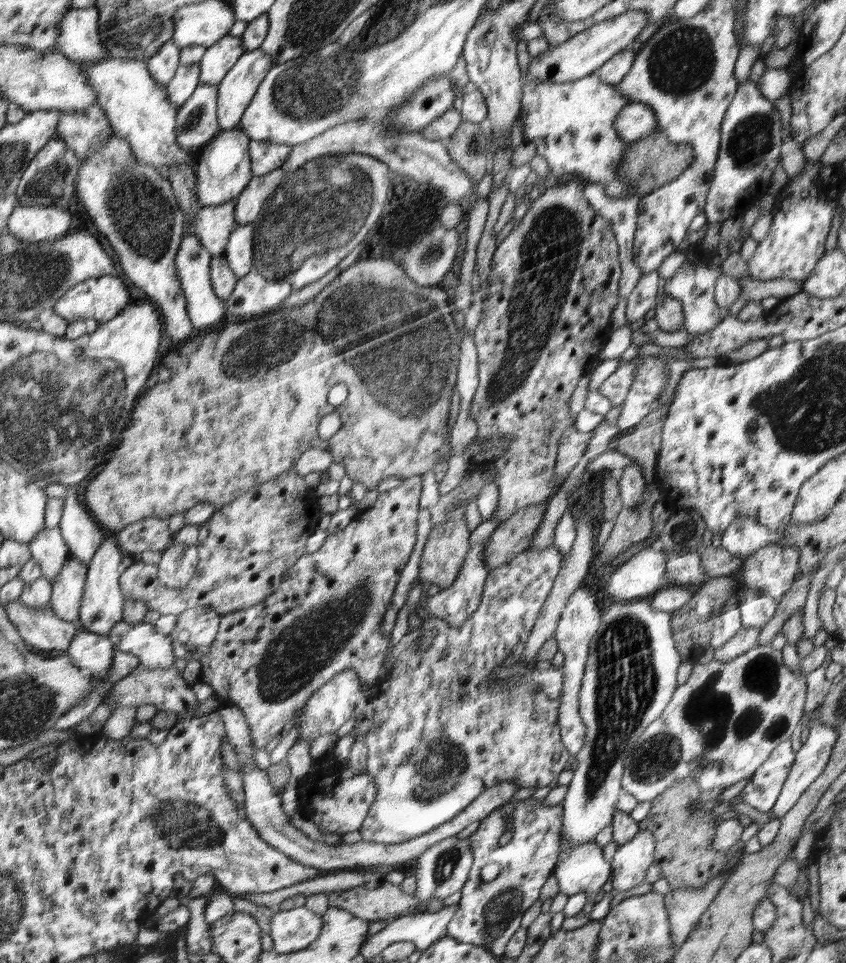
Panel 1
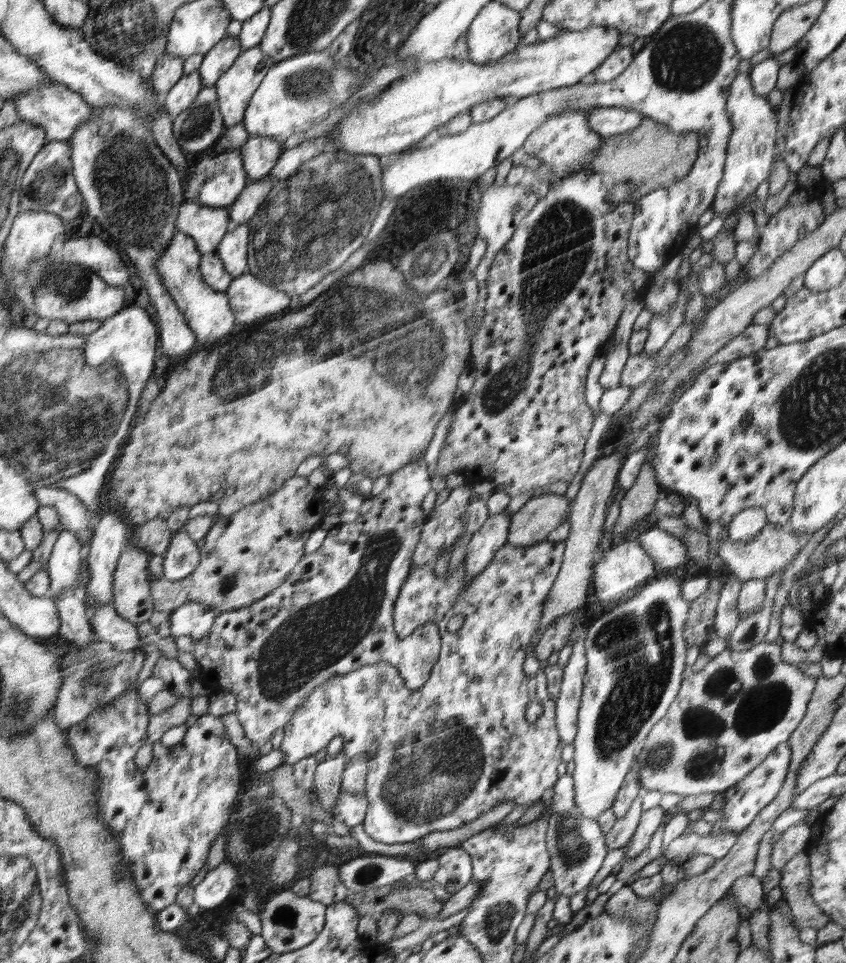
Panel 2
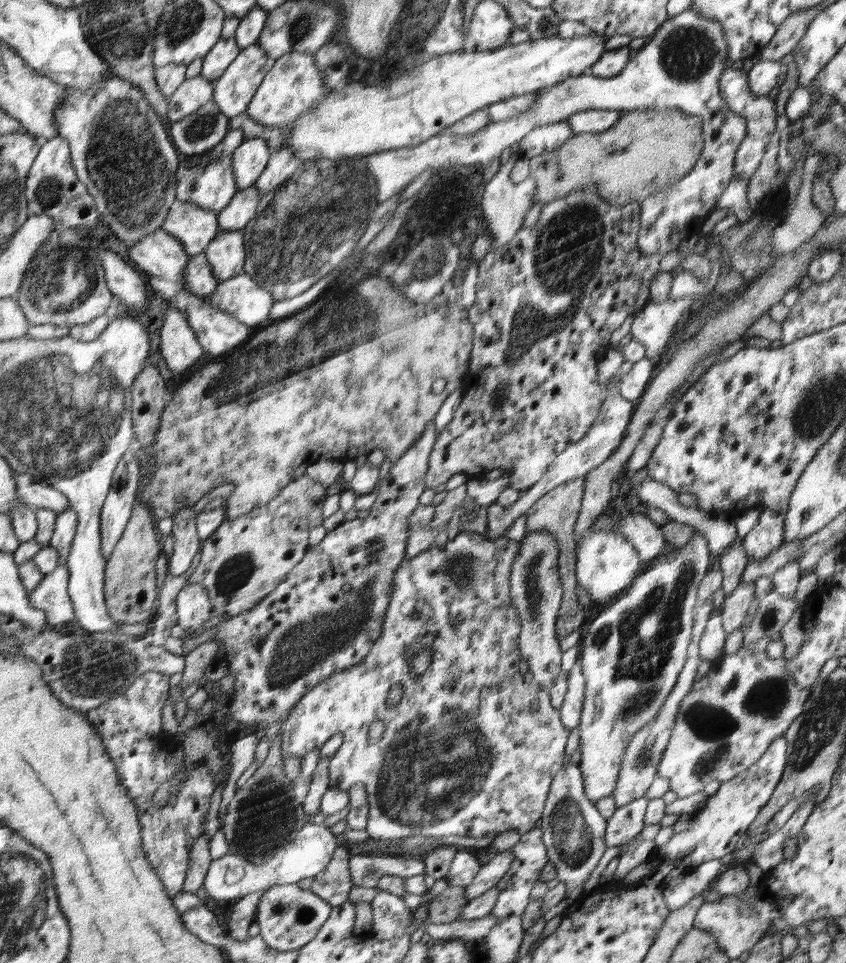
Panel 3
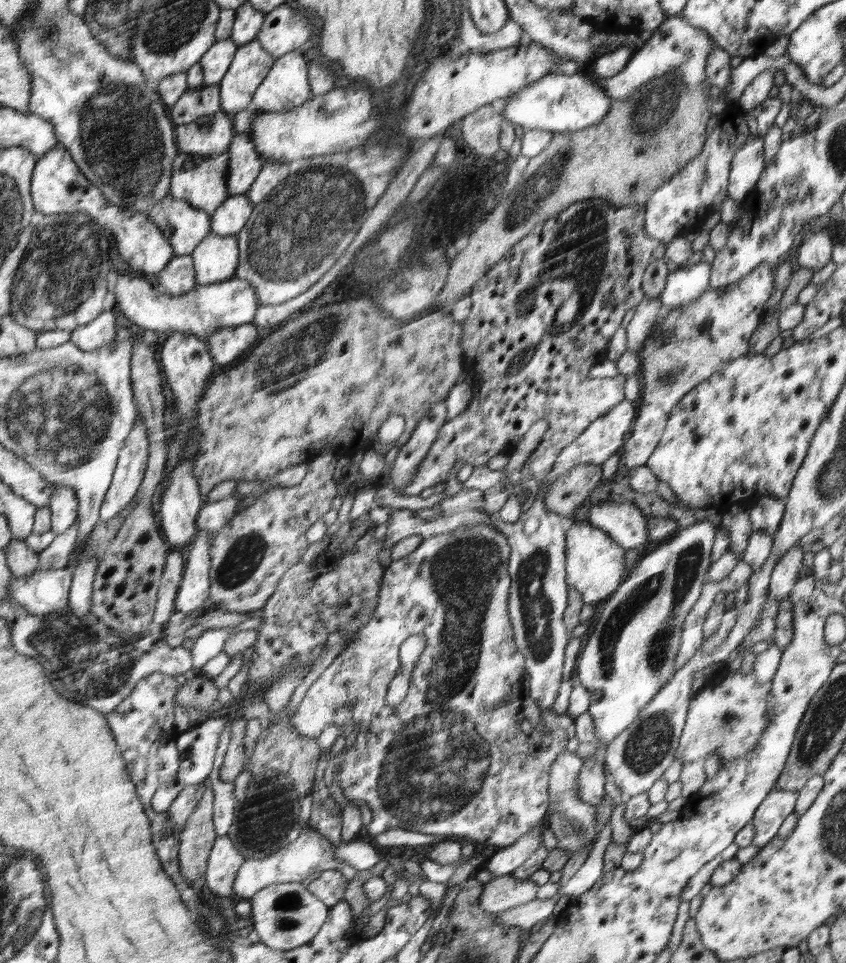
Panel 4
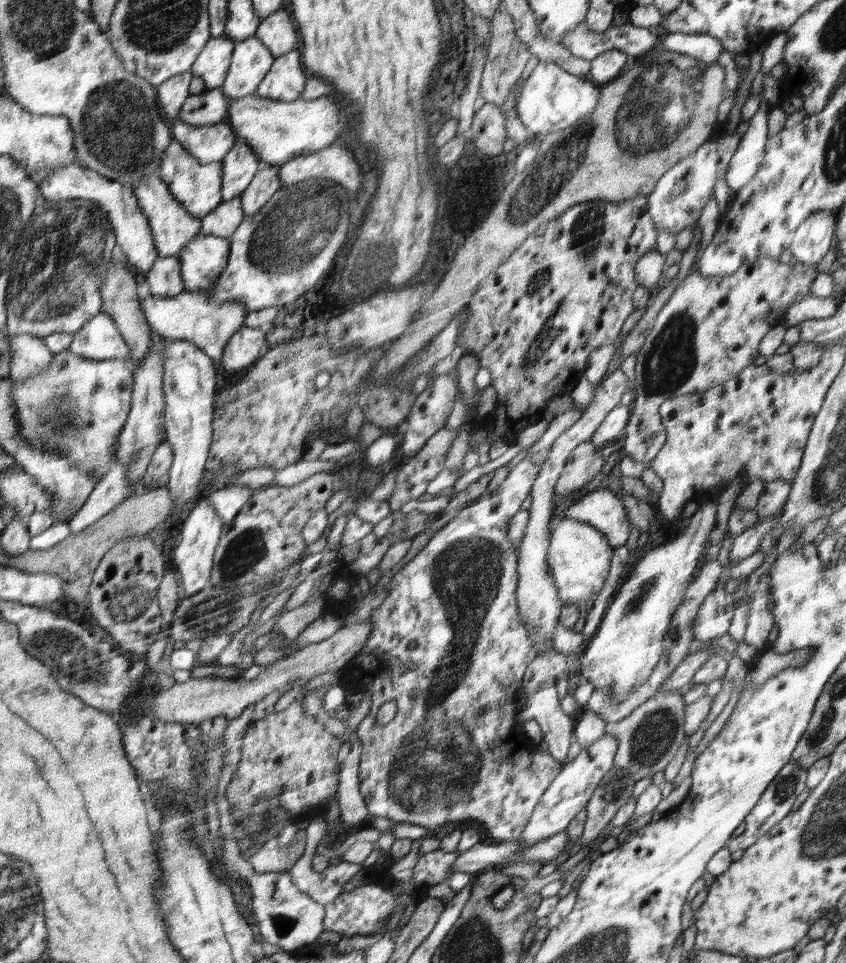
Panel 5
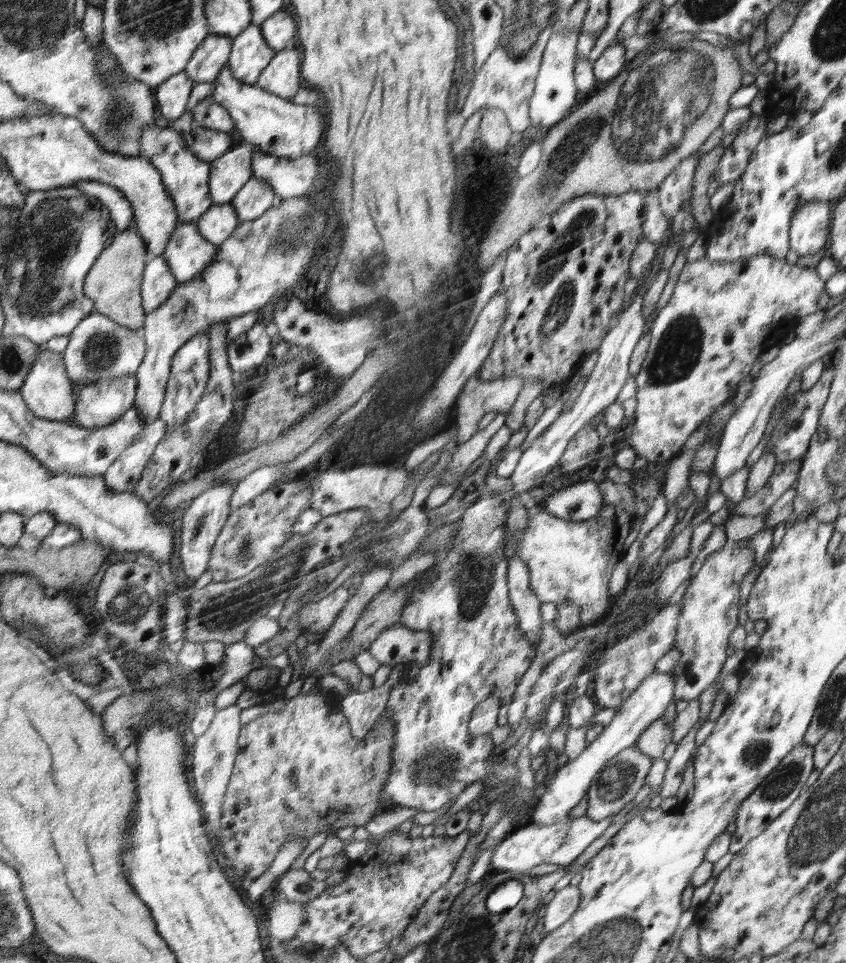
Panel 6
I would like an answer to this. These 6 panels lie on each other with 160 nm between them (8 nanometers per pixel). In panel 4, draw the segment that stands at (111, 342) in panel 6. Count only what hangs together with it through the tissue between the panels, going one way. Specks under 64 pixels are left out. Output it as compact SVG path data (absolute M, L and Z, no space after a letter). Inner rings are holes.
M114 310L103 311L94 321L71 331L71 340L78 348L93 351L113 341L119 330Z

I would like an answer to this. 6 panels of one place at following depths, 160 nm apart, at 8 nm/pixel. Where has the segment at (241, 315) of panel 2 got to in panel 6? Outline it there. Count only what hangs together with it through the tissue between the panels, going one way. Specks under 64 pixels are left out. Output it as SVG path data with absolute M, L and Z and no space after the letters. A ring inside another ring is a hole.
M228 320L213 322L203 331L210 340L210 377L203 398L196 405L195 412L184 428L167 434L154 449L146 468L142 471L142 477L132 494L137 494L144 503L152 506L157 500L166 497L174 488L174 484L180 480L180 476L190 468L200 466L202 462L207 464L208 445L218 438L220 428L224 422L232 416L234 410L234 382L232 382L231 366L228 366L229 358L226 358L226 335Z

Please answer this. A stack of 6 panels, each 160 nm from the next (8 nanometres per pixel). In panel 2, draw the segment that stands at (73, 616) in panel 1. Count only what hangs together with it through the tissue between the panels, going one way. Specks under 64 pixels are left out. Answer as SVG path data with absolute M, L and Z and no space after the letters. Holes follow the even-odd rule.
M62 530L54 548L51 561L46 570L50 573L52 584L48 596L59 600L65 590L72 590L79 579L80 548L75 532Z

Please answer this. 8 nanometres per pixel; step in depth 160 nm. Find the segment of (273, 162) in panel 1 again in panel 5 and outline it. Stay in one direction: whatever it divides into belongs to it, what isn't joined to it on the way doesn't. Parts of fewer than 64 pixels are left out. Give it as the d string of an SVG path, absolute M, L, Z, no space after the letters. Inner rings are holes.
M242 140L222 160L224 201L241 197L255 178L262 163L251 146Z

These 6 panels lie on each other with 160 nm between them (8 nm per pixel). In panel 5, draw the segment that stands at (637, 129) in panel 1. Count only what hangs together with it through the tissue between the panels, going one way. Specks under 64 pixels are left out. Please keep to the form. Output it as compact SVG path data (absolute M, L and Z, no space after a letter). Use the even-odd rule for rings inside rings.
M540 60L532 74L528 76L522 87L522 94L517 100L517 115L520 122L526 127L527 133L530 136L536 134L550 134L552 132L568 129L569 126L579 122L581 118L591 114L597 108L600 101L600 90L594 84L586 84L584 78L578 76L570 76L570 72L563 69L563 67L554 64L551 60L544 62Z

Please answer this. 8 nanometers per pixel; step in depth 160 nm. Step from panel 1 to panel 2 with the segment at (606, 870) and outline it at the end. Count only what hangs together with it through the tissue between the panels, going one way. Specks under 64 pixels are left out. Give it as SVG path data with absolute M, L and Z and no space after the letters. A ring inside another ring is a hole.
M564 772L553 786L554 796L548 809L549 826L547 829L548 850L551 854L550 872L555 882L557 896L569 898L590 885L596 872L600 870L602 861L609 848L606 845L605 833L602 832L597 820L582 816L580 809L574 804L573 778Z

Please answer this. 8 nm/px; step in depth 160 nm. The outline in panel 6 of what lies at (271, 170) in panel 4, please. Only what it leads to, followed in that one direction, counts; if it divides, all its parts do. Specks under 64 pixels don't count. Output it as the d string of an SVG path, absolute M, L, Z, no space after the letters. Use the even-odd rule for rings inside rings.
M253 176L230 203L240 223L254 221L271 208L274 194L272 186Z

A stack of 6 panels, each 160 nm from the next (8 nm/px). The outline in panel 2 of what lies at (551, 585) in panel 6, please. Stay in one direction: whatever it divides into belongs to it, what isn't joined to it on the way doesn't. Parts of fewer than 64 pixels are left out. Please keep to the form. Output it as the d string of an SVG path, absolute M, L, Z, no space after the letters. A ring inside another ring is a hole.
M626 540L612 543L606 553L599 552L594 558L592 569L596 596L606 606L634 596L651 577L657 574L654 560L644 551L639 542Z

